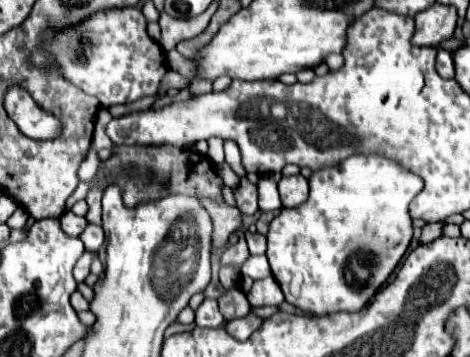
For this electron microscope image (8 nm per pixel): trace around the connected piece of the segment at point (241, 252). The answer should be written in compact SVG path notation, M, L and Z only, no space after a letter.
M240 238L238 244L224 248L224 252L222 252L222 256L220 256L220 264L222 264L222 266L240 268L240 266L248 260L248 256L250 256L250 252L248 252L248 246L246 246L246 240Z

